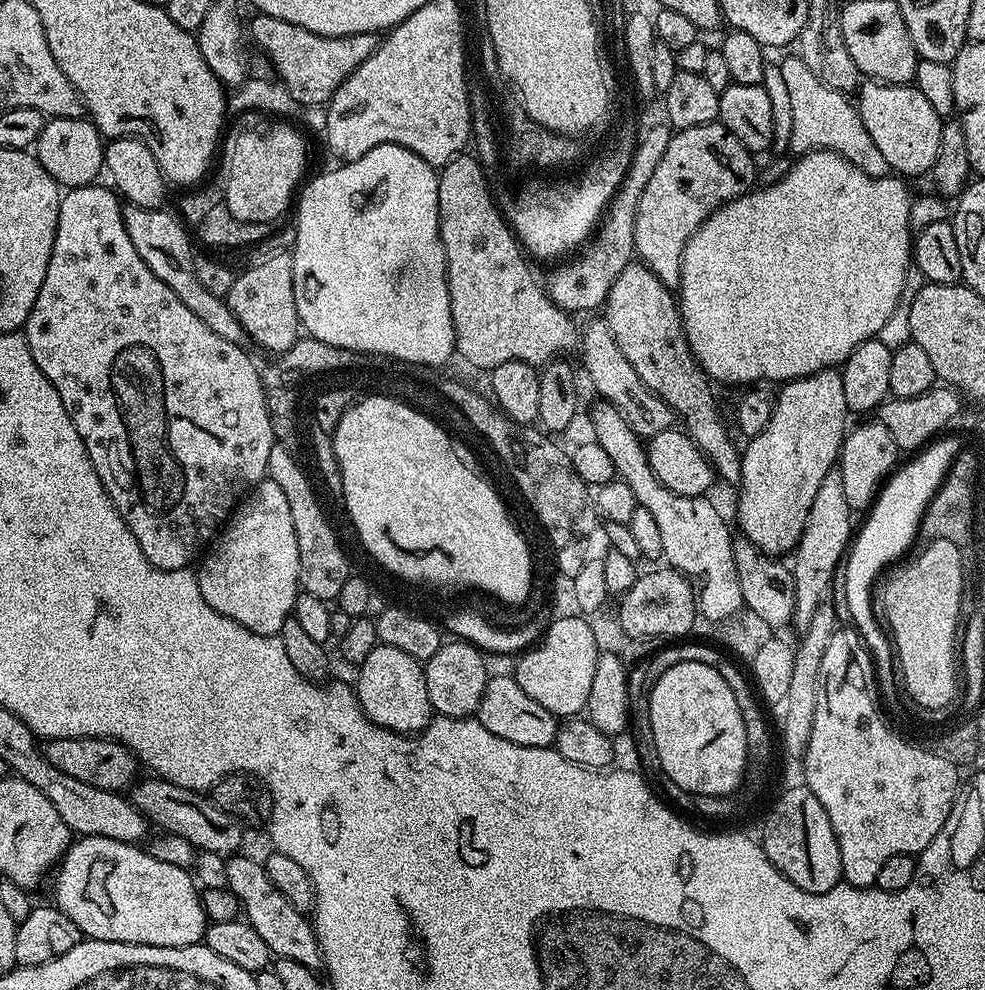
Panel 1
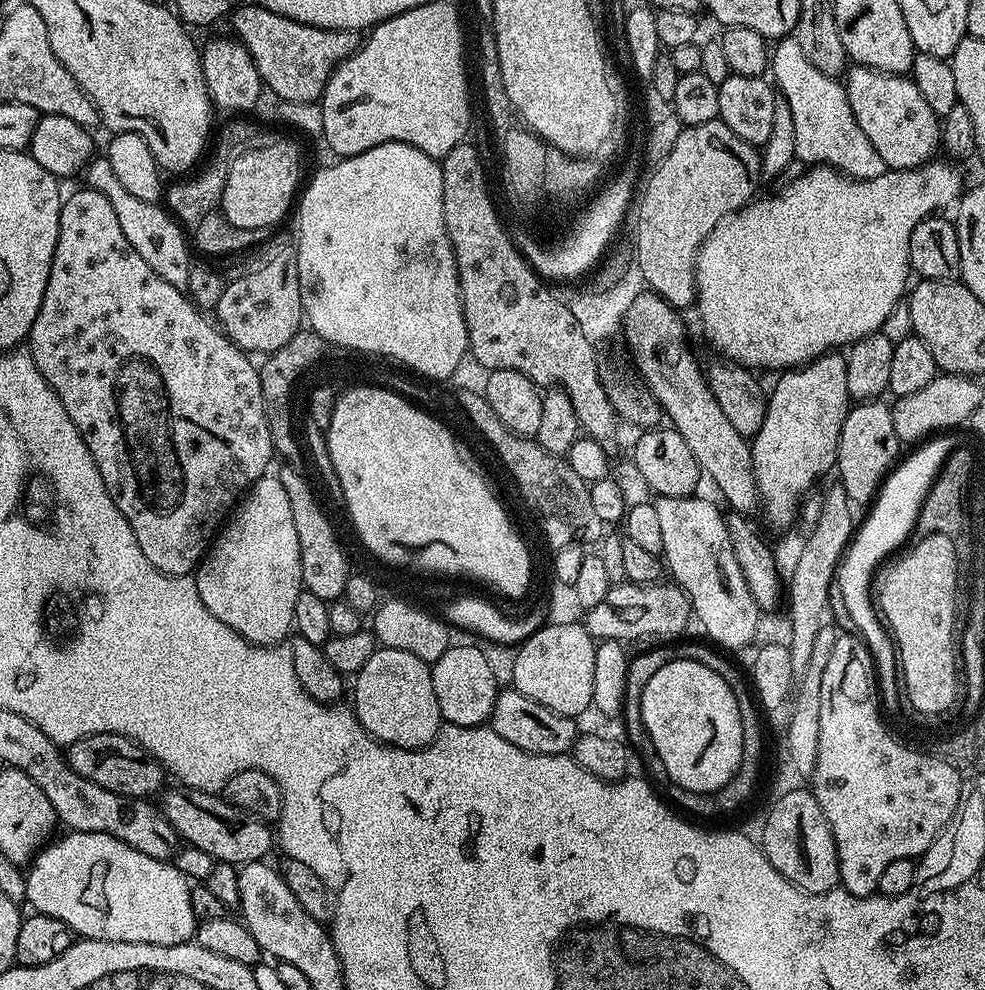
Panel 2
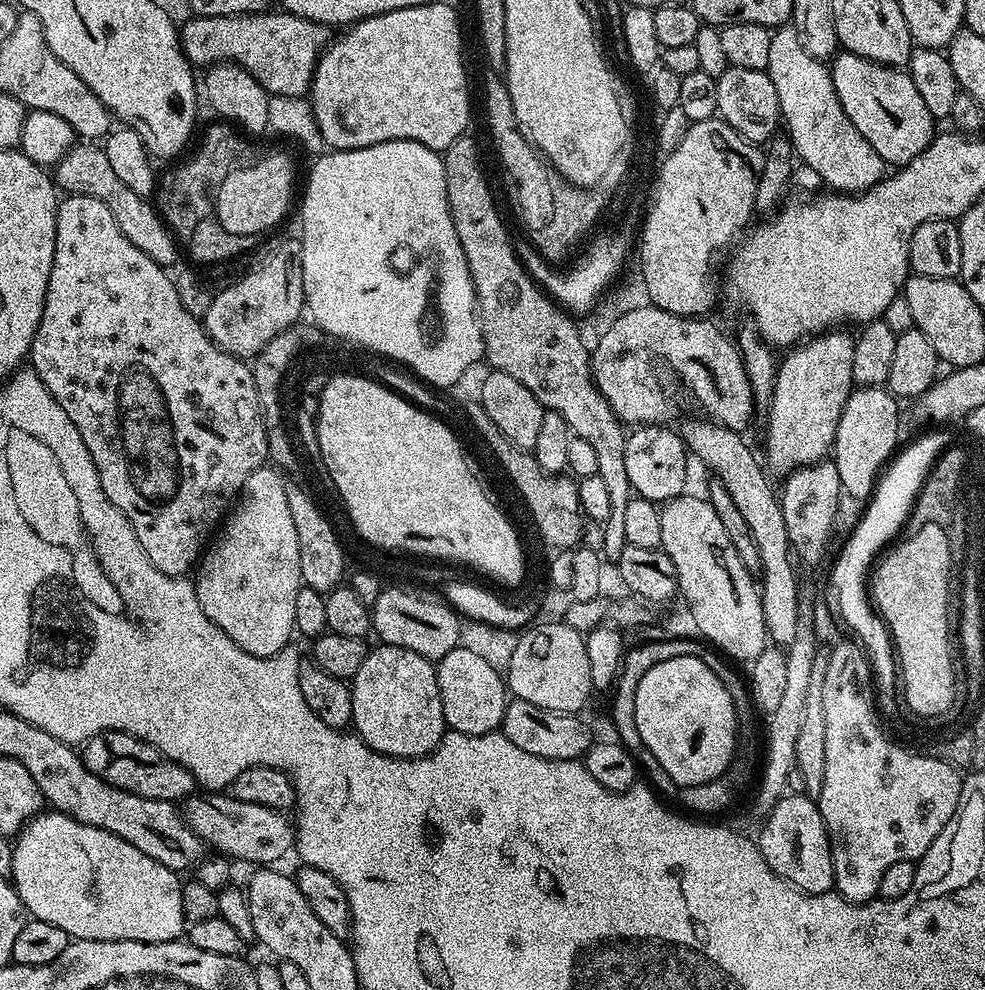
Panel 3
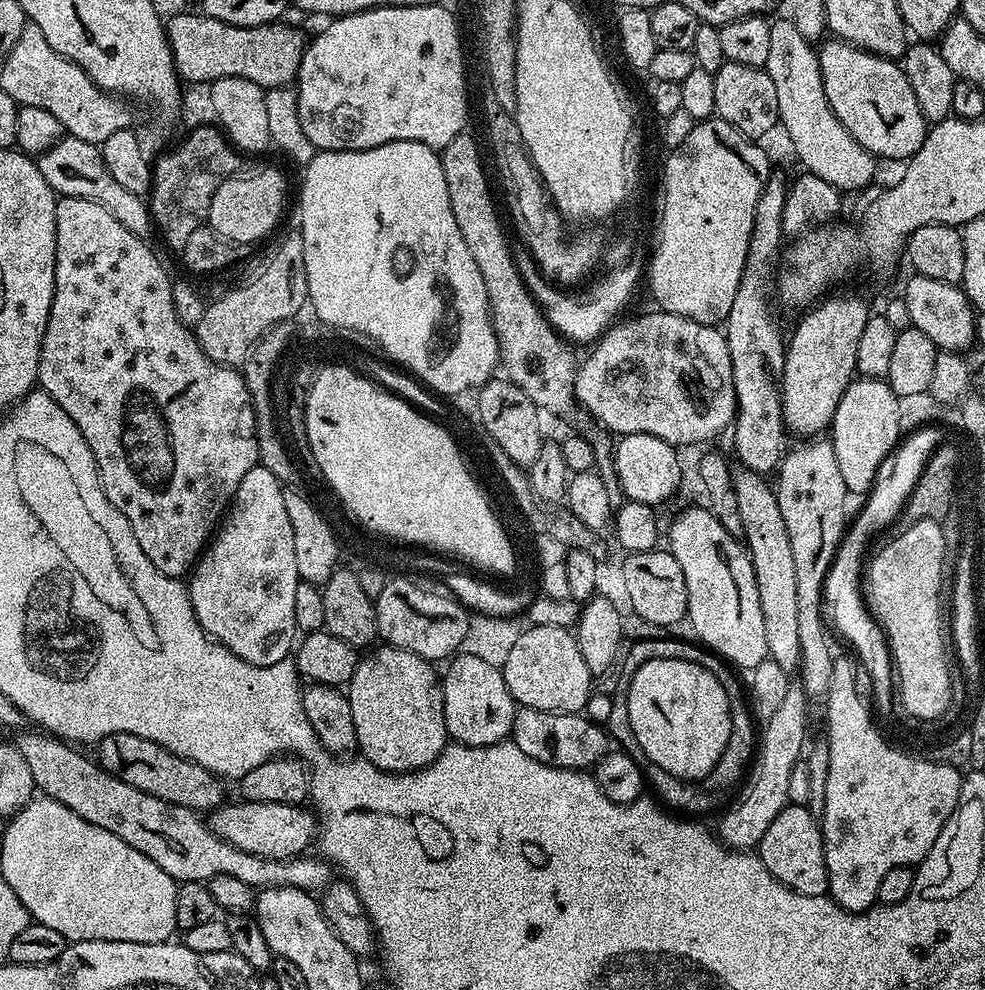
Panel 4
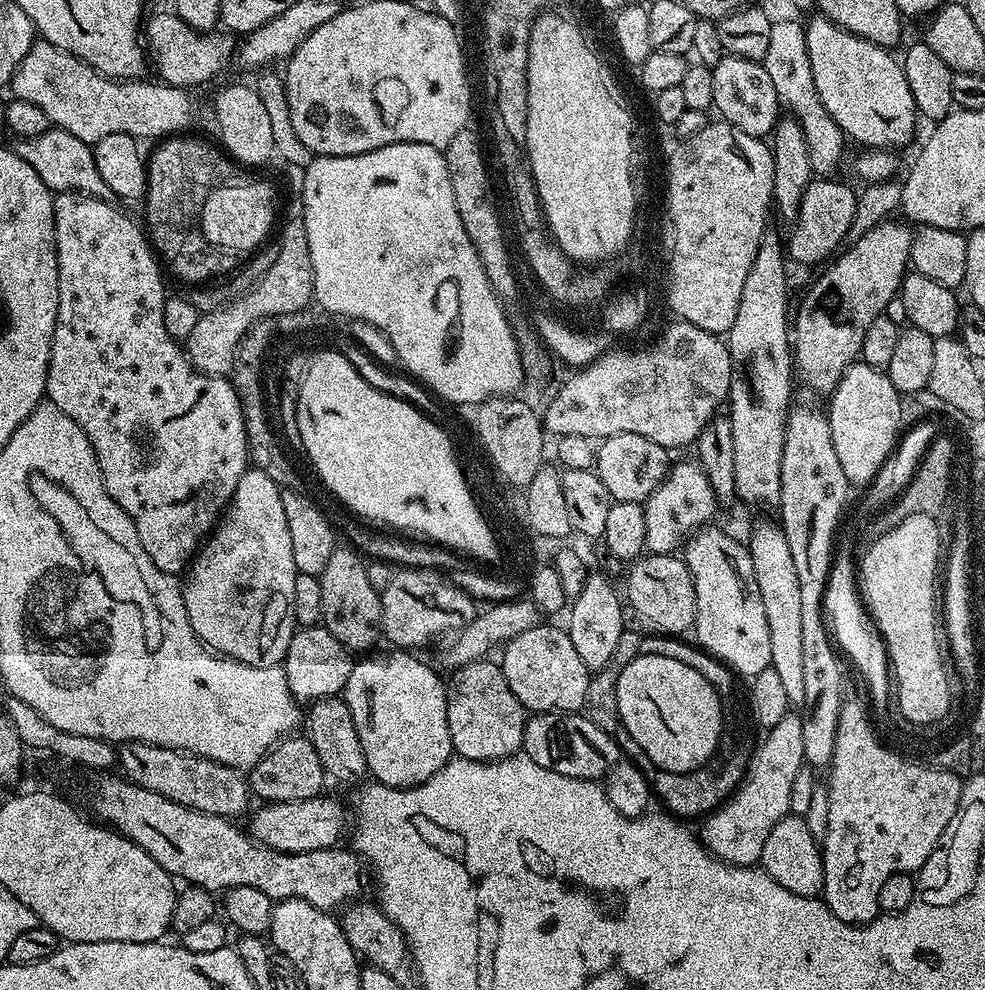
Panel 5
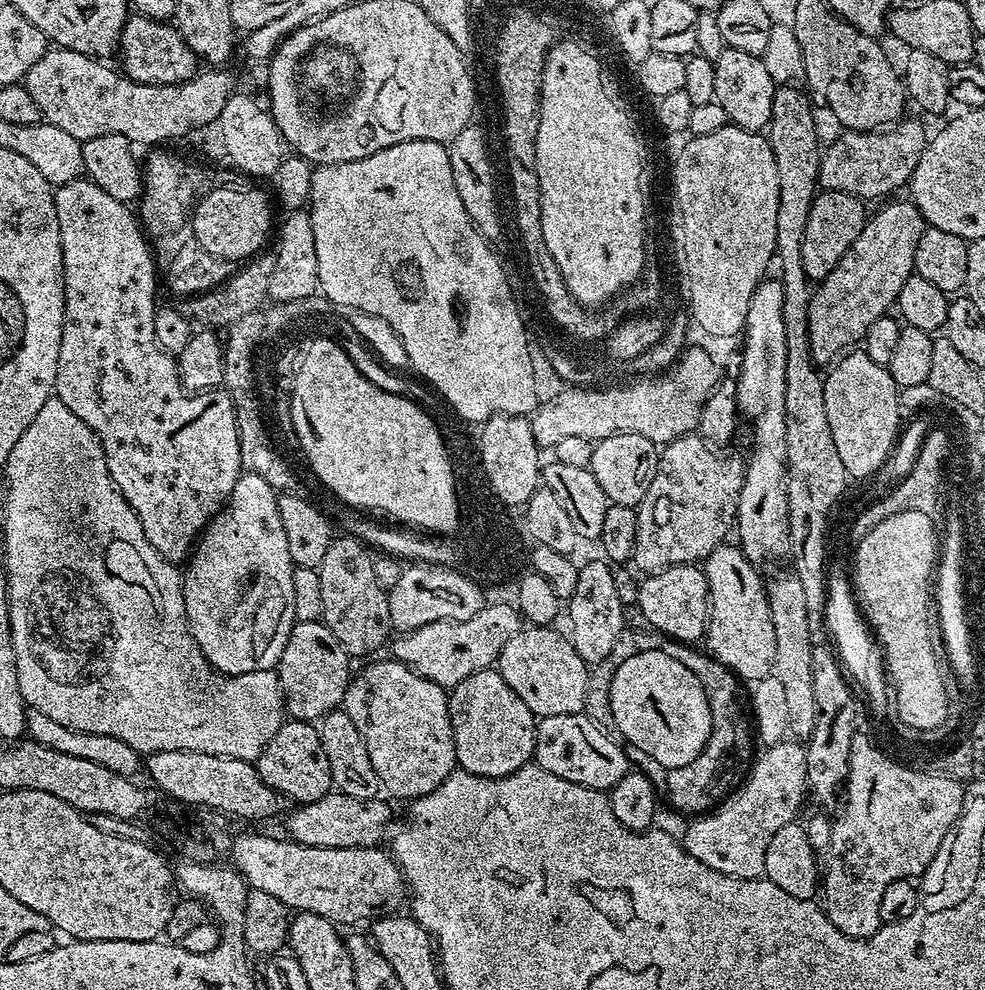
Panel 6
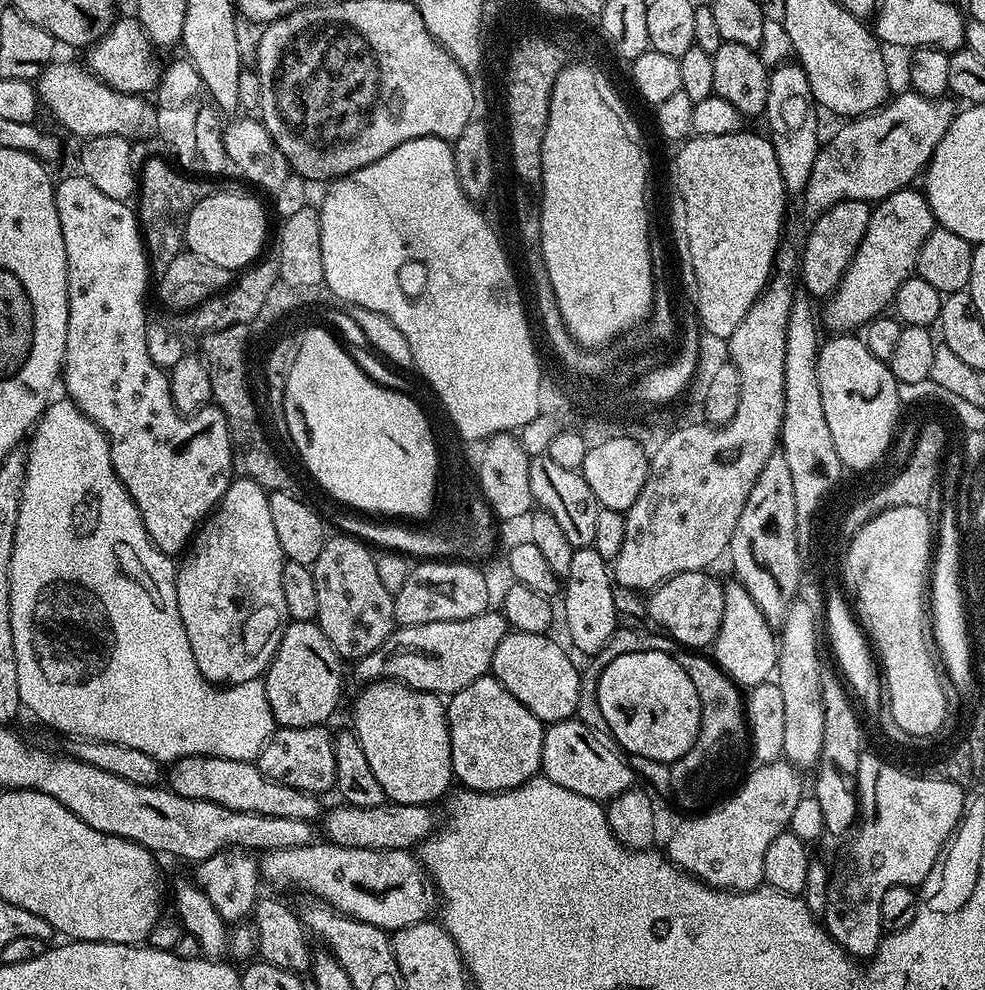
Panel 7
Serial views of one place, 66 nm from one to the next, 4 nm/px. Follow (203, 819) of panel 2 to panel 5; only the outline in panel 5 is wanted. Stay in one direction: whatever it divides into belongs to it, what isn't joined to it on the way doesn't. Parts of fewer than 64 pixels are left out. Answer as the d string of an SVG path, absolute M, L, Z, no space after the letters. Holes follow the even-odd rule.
M321 794L306 798L302 802L282 802L281 804L265 803L256 813L253 811L250 835L261 844L270 846L279 852L302 854L323 848L334 848L350 828L350 812L343 808L334 797Z

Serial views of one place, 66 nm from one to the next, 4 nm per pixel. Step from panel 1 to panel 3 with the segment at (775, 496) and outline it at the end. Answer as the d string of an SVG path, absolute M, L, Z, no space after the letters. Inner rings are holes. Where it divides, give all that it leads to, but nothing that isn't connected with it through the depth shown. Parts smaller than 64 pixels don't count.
M829 330L819 333L793 347L788 356L779 361L776 370L776 385L772 398L767 405L768 441L764 448L768 451L766 464L773 473L791 474L799 469L819 464L833 451L836 442L838 422L842 418L842 410L852 396L852 367L854 366L854 339L847 336L844 330Z

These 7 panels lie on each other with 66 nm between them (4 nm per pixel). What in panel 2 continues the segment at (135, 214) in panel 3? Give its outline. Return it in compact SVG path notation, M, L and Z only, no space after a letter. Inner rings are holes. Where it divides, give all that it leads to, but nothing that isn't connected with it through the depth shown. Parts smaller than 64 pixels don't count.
M100 154L100 157L97 155L90 159L83 169L82 176L88 179L85 180L87 187L93 192L101 192L110 202L114 218L118 218L118 226L122 226L122 234L126 234L126 242L132 247L134 254L138 254L138 258L142 258L142 262L146 262L146 266L150 266L150 270L158 274L158 278L170 282L170 286L187 289L190 240L185 229L177 224L167 207L159 203L142 202L142 198L134 198L134 194L130 194L130 190L126 190L118 182L118 178L114 178L114 170L110 170L107 155Z

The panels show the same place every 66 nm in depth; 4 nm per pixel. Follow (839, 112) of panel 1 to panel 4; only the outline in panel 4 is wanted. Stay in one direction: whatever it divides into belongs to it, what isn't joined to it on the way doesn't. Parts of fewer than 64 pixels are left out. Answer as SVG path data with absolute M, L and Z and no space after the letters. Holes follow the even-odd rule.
M792 20L771 21L770 58L766 58L764 68L778 89L779 127L784 127L797 158L804 163L803 171L812 172L844 194L866 187L876 176L877 157L863 148L842 122L838 122L822 86L817 49L813 41L802 38Z

